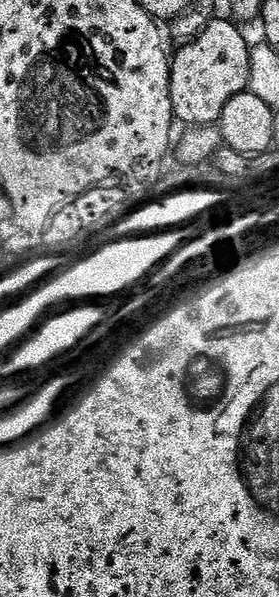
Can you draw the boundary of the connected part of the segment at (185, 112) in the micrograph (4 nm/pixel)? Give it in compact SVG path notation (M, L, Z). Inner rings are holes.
M211 18L195 39L189 39L177 48L178 52L173 52L170 61L172 113L179 124L187 123L187 128L221 124L224 105L250 87L252 43L242 36L243 28L237 22L226 19Z

